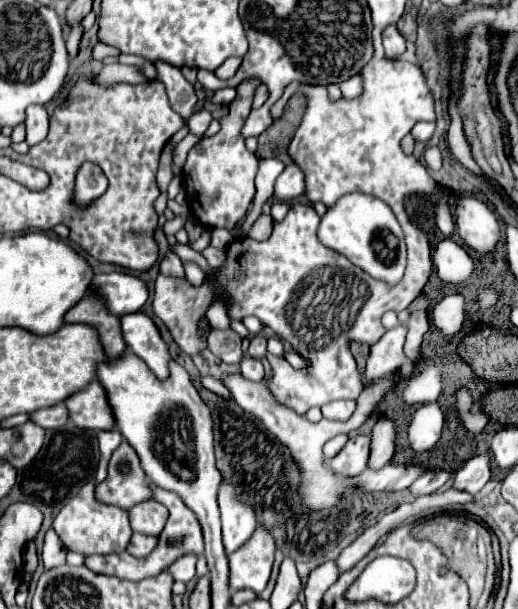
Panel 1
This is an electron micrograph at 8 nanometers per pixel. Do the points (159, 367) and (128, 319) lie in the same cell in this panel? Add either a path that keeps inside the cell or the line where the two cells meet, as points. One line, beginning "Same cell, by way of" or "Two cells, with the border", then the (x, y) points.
Same cell, by way of (141, 350), (136, 332)

